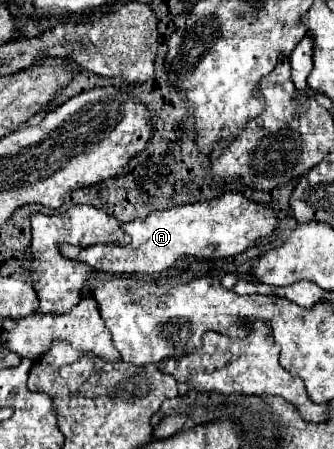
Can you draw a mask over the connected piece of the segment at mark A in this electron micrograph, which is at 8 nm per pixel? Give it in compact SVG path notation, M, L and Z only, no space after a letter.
M224 192L220 198L208 202L196 202L186 206L174 206L162 212L152 212L146 220L134 220L122 224L124 232L132 236L132 244L94 244L94 246L60 246L66 258L88 264L104 274L160 274L170 268L180 256L196 256L198 260L228 258L242 254L254 240L268 236L278 226L274 208L244 198L240 192Z

